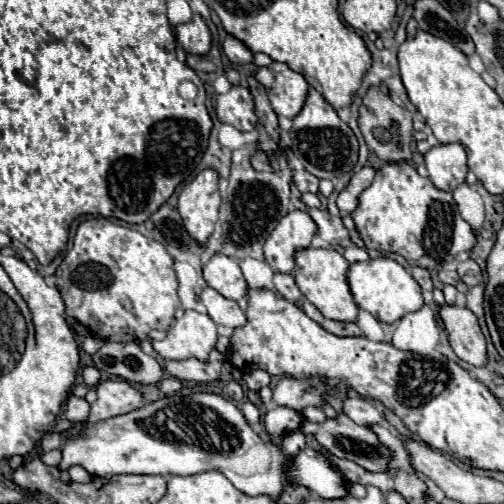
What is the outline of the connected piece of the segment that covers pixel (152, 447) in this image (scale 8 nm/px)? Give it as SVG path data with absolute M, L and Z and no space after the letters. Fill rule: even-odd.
M214 393L172 395L148 403L132 413L110 417L106 421L86 427L78 437L68 439L62 449L62 469L72 465L84 467L90 475L112 477L118 473L134 475L194 475L208 469L224 473L236 489L246 495L270 495L276 499L284 481L306 485L324 499L346 497L342 475L330 461L306 447L286 467L284 455L278 447L264 443L246 423L240 409ZM166 407L166 421L164 421Z

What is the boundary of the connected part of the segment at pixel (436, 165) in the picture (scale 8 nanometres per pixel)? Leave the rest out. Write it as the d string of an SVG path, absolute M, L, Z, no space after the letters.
M460 143L436 145L424 155L424 161L430 181L442 191L454 191L466 179L466 151Z

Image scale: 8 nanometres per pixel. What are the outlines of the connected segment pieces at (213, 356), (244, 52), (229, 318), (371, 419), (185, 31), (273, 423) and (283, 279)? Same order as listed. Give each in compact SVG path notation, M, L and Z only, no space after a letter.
M216 349L210 353L206 361L186 359L186 361L166 361L164 369L180 381L194 381L194 383L212 383L220 377L222 371L222 353Z
M228 35L226 41L222 43L222 49L226 53L226 57L234 63L234 65L248 65L252 63L252 51L242 43L238 41L236 37Z
M206 287L200 295L200 301L204 303L208 315L212 317L212 321L216 325L224 325L230 329L242 327L246 323L246 315L244 311L238 307L236 301L230 301L226 297L222 297L218 291L214 291L212 287Z
M354 397L354 399L346 399L344 401L344 413L360 425L374 425L382 421L382 415L378 413L378 409L374 407L374 403L370 399L362 399L362 397Z
M194 15L188 23L176 27L176 41L186 49L186 53L204 55L210 49L210 29L202 15Z
M274 407L264 417L264 427L274 437L284 437L292 431L296 431L302 423L302 415L288 409L288 407Z
M276 271L276 273L274 273L274 285L276 285L278 293L284 295L288 301L298 301L298 299L302 297L302 293L300 293L300 289L296 287L296 281L292 279L290 273L284 275L284 273Z

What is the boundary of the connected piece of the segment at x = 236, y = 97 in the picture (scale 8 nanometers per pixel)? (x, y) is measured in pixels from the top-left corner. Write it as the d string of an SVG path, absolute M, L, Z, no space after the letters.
M234 85L228 93L216 97L216 115L222 123L230 123L240 131L254 131L256 113L254 97L244 85Z

